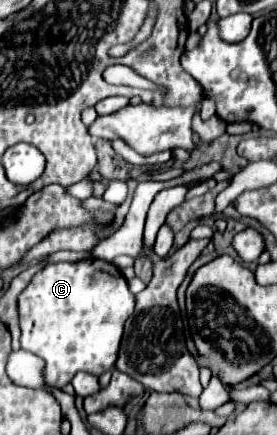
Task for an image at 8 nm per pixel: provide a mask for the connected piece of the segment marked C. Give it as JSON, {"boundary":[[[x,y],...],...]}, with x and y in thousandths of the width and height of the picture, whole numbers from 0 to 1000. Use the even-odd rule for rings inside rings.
{"boundary":[[[307,595],[278,605],[199,605],[141,623],[90,669],[69,678],[69,743],[76,743],[76,802],[162,825],[162,876],[191,890],[235,890],[278,853],[343,867],[401,853],[422,830],[444,747],[480,724],[487,683],[458,660],[437,623],[365,595]]]}

